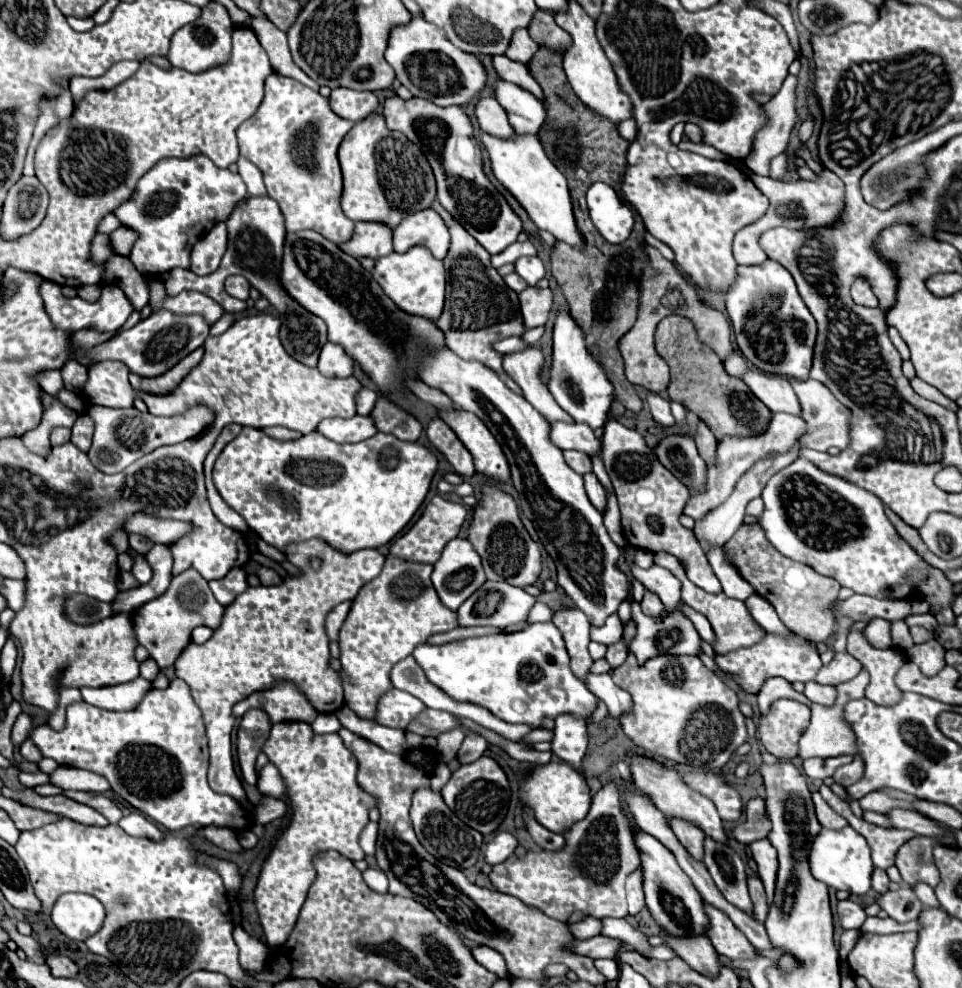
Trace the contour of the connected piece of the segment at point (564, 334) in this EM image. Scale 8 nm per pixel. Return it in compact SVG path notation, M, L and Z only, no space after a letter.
M562 308L556 324L554 324L554 356L552 356L552 372L550 372L550 392L554 394L556 402L560 404L562 410L566 410L576 422L588 424L592 430L600 428L608 416L610 404L614 400L614 390L612 384L608 382L604 370L590 358L582 330L580 326L572 320L568 308Z

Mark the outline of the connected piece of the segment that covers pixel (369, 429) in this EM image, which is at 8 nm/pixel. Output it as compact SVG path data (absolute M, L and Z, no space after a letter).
M354 416L350 420L322 420L316 432L334 442L358 442L374 436L378 430L370 422L370 416Z

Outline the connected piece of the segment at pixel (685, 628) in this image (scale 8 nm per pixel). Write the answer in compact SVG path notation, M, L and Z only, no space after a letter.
M632 600L632 618L638 626L636 638L630 642L630 652L638 658L638 662L646 662L648 658L654 658L658 654L702 654L702 638L700 634L694 630L692 620L682 612L680 606L676 606L672 612L664 610L662 616L658 618L650 618L640 610L640 604L636 600Z

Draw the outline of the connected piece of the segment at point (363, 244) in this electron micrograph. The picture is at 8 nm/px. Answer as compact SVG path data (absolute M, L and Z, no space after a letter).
M356 222L354 236L342 244L342 250L354 258L386 256L392 252L392 228L384 222Z

